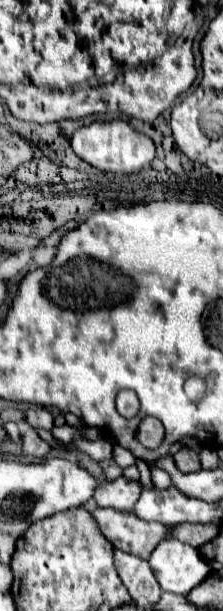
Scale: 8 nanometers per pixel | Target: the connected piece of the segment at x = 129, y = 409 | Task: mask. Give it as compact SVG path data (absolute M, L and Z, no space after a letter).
M121 390L116 397L117 409L123 409L123 415L130 418L138 414L140 402L132 390Z

